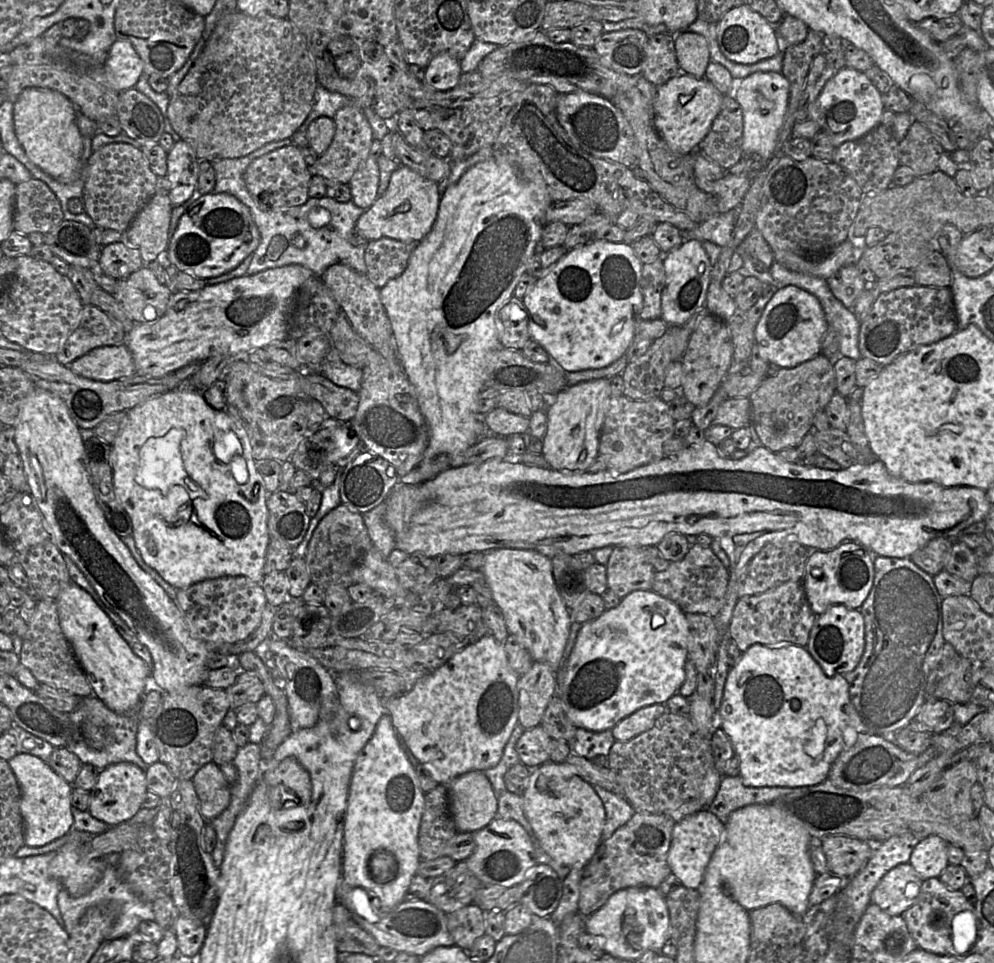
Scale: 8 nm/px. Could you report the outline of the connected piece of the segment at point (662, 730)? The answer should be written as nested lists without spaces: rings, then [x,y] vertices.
[[[666,711],[649,730],[626,742],[615,741],[608,754],[608,768],[616,774],[623,788],[623,797],[635,812],[664,813],[698,797],[712,757],[711,738],[702,736],[689,716]]]

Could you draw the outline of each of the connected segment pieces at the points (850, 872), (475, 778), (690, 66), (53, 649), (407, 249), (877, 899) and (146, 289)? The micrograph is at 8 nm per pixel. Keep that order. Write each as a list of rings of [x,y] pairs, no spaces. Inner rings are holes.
[[[846,835],[821,839],[830,872],[835,876],[852,878],[859,873],[873,854],[871,846],[863,840]]]
[[[469,771],[446,786],[450,810],[459,831],[476,832],[498,816],[498,795],[485,772]]]
[[[681,32],[675,35],[676,58],[680,70],[695,78],[704,78],[711,61],[706,39],[697,33]]]
[[[39,599],[35,613],[28,624],[28,631],[22,638],[19,654],[24,665],[39,683],[46,683],[81,698],[92,695],[88,679],[65,638],[58,619],[56,599]]]
[[[388,237],[368,242],[365,252],[366,275],[375,286],[382,288],[406,270],[416,245]]]
[[[909,863],[887,872],[871,893],[871,903],[885,913],[902,915],[918,898],[923,880]]]
[[[144,265],[127,280],[117,280],[113,296],[133,322],[144,324],[154,323],[165,314],[173,292],[169,286],[160,284],[151,270]]]

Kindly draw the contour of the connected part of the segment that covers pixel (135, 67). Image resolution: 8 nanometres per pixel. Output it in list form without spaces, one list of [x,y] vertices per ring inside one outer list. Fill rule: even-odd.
[[[122,39],[116,40],[111,46],[105,66],[108,81],[117,91],[135,88],[144,73],[143,60],[134,46]]]

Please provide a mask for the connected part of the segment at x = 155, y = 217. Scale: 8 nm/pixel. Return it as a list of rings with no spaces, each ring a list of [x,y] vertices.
[[[154,194],[124,232],[129,245],[139,249],[144,263],[156,261],[167,250],[172,209],[168,195]]]

